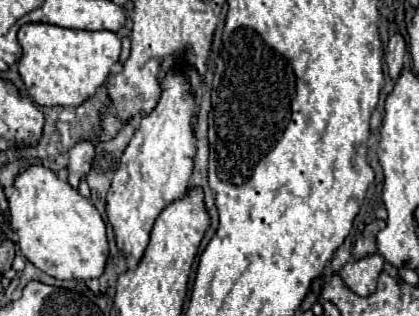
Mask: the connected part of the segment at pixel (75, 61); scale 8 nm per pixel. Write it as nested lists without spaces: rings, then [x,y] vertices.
[[[26,23],[18,31],[22,55],[18,73],[34,101],[42,107],[80,105],[104,85],[110,67],[120,57],[120,39],[112,31],[78,31],[48,23]]]

